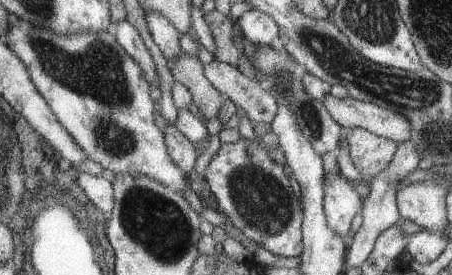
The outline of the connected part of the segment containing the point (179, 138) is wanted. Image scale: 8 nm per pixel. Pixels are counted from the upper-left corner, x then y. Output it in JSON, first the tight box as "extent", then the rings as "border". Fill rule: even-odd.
{"extent":[164,125,198,173],"border":[[[166,125],[164,135],[166,135],[166,145],[168,145],[168,151],[174,163],[185,171],[186,173],[192,173],[194,165],[196,165],[196,159],[198,159],[198,149],[196,145],[190,141],[178,126]]]}

